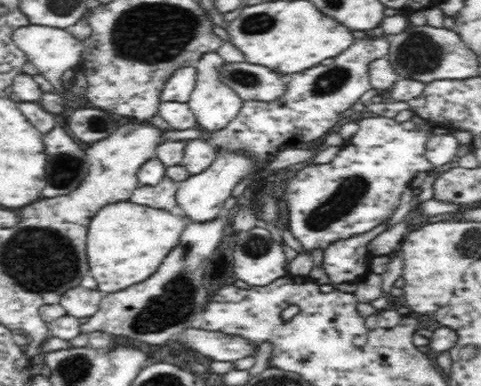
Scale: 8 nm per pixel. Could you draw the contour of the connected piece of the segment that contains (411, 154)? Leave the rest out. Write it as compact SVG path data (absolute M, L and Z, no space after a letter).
M384 116L363 118L357 121L359 129L356 135L345 141L331 162L305 165L289 180L286 195L281 202L286 210L292 236L306 248L304 254L297 254L289 261L288 270L291 276L304 274L303 277L308 278L306 274L312 270L313 261L310 255L312 250L325 249L337 240L364 234L374 226L382 224L386 218L390 218L400 204L401 194L410 186L413 177L418 172L428 172L433 169L433 164L426 160L426 147L424 147L426 140L433 135L433 125L415 116L413 120L417 124L417 129L409 131L392 118Z

